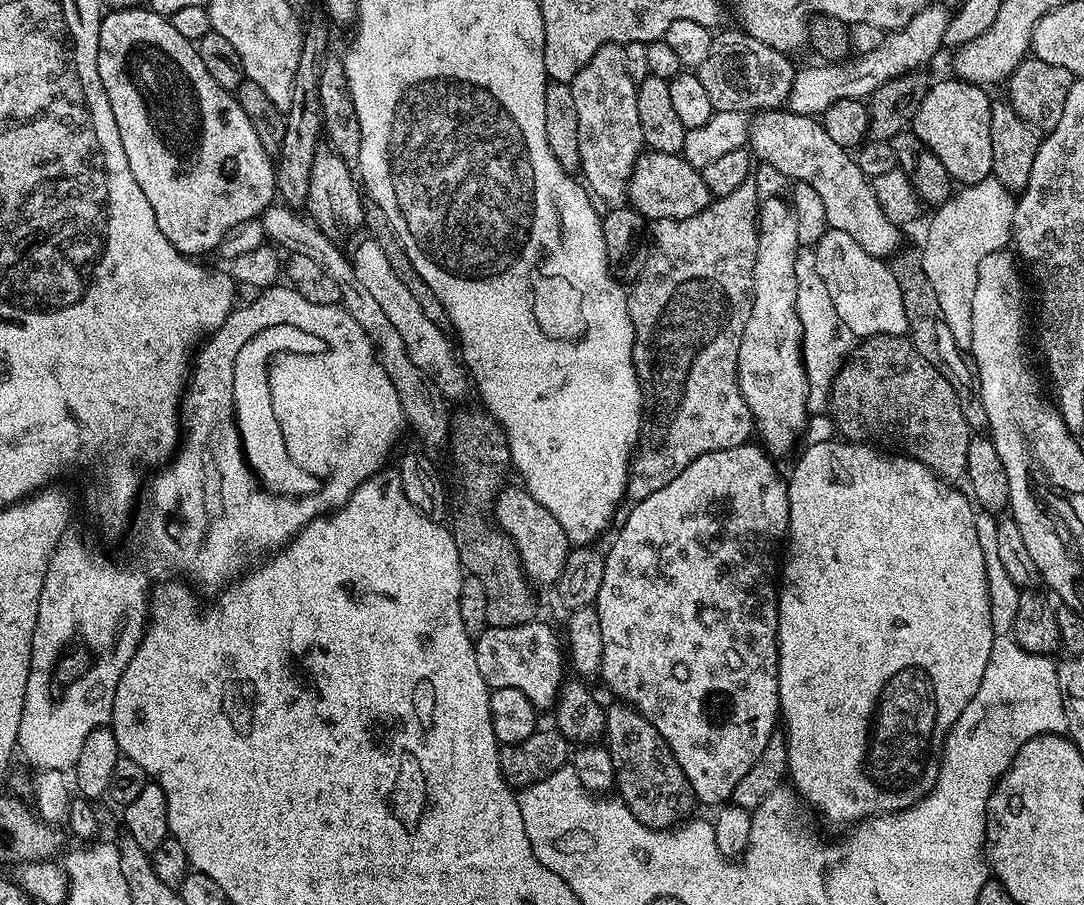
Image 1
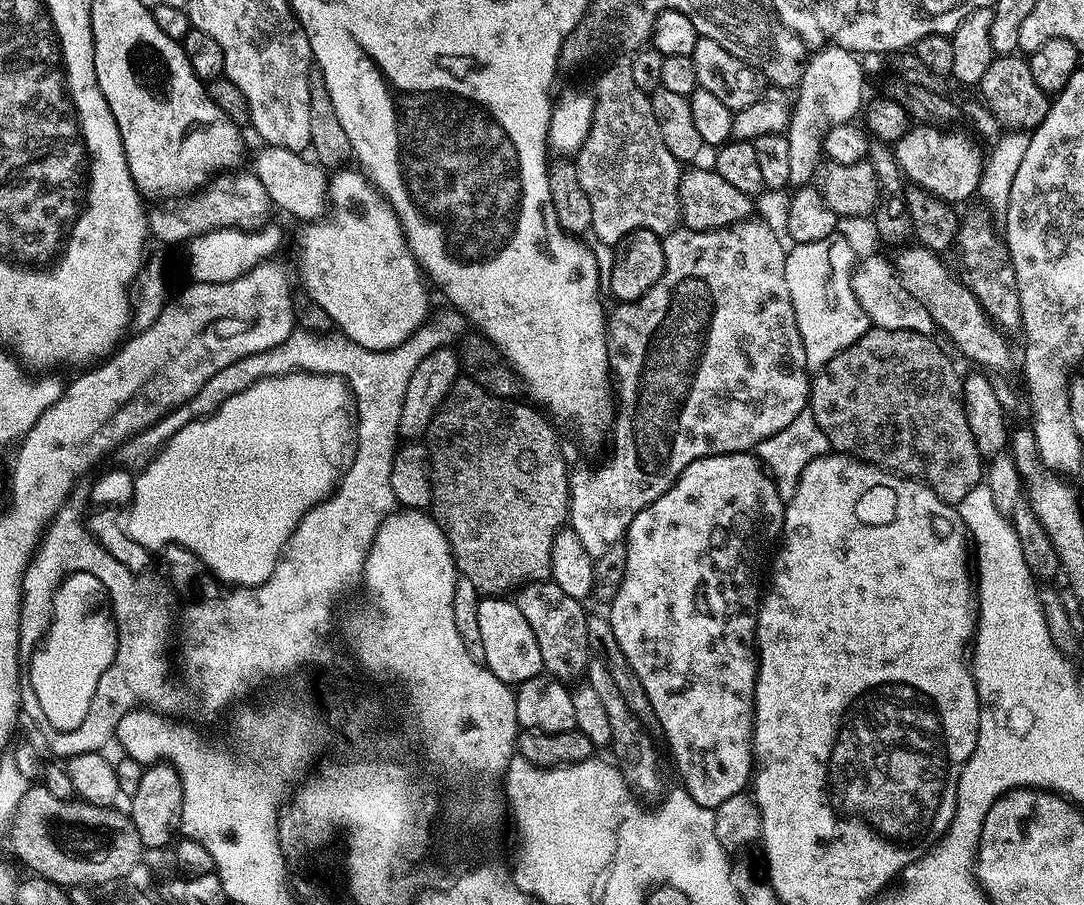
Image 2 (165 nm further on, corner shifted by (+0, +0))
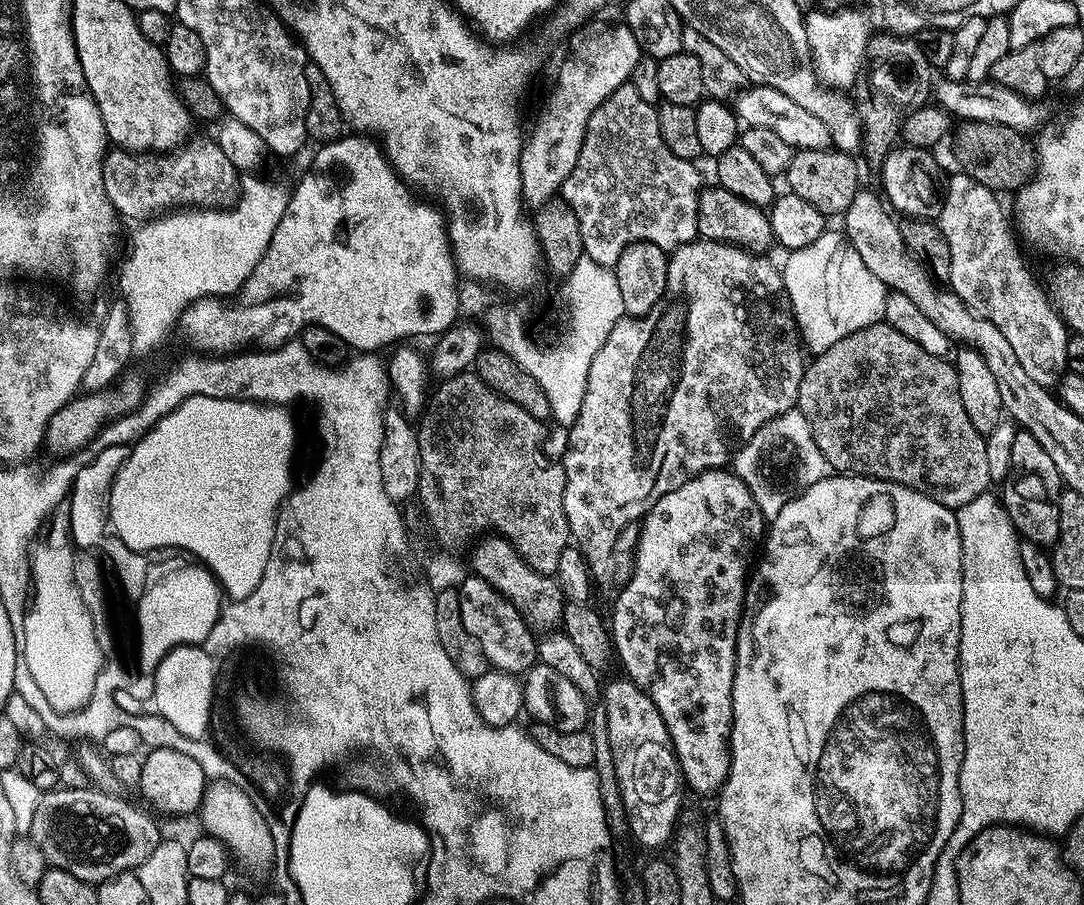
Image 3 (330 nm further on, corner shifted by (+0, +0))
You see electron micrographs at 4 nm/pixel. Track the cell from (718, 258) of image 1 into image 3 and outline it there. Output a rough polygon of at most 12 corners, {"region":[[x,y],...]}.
{"region":[[697,238],[602,342],[562,457],[594,584],[796,408],[779,267]]}

